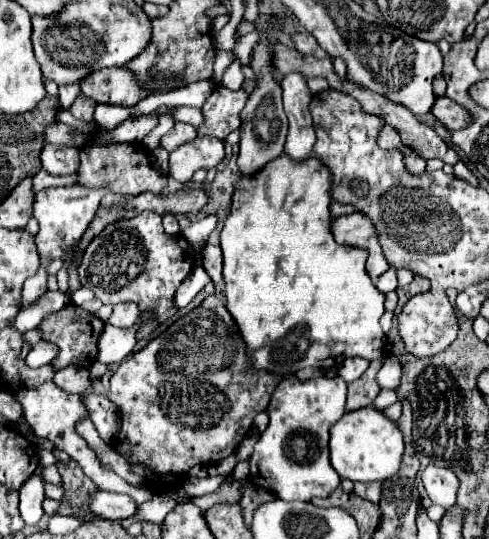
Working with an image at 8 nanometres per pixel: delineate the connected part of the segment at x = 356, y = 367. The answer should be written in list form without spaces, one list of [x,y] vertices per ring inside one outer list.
[[[359,357],[345,359],[345,363],[339,369],[339,375],[341,375],[341,379],[345,379],[345,383],[353,383],[355,379],[359,379],[363,375],[363,371],[367,367],[369,367],[369,361],[365,361],[365,359],[359,359]]]

